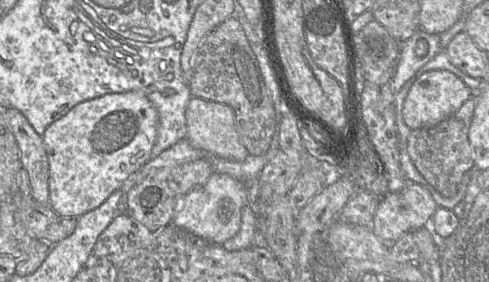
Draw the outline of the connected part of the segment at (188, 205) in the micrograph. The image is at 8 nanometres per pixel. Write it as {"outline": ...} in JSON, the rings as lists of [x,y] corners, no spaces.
{"outline":[[[213,172],[204,186],[191,190],[177,201],[171,224],[221,245],[238,233],[242,210],[247,203],[248,192],[240,180]]]}

